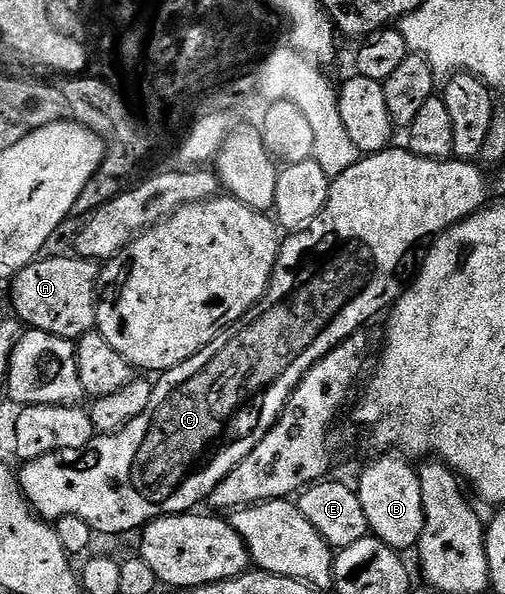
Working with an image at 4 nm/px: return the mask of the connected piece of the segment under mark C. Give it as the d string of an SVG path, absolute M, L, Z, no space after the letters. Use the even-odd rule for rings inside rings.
M391 146L382 152L363 155L355 164L348 166L348 170L344 170L339 176L333 177L330 181L330 193L324 210L320 210L320 214L316 214L316 218L312 218L312 222L308 222L303 228L291 231L287 235L290 237L287 240L285 237L281 241L278 249L278 261L274 267L270 284L266 288L266 293L236 323L230 324L223 332L218 333L216 338L212 338L212 342L208 342L208 346L204 346L204 350L200 350L192 358L180 362L180 366L161 373L154 384L154 393L148 402L148 410L144 410L144 414L132 418L132 422L128 422L118 432L95 435L94 439L88 442L88 446L77 454L72 450L53 452L39 460L27 460L21 465L22 472L20 468L17 477L30 507L47 522L57 522L65 516L75 516L76 518L84 518L84 522L88 522L95 533L102 535L103 532L106 536L118 536L121 532L135 531L134 533L137 533L145 528L151 520L159 520L161 516L189 513L191 510L197 509L194 507L201 500L202 503L209 501L212 490L216 490L218 483L237 464L244 462L244 458L248 458L248 454L252 454L252 450L256 450L260 438L264 438L264 434L270 431L270 427L276 423L278 417L286 409L291 394L304 378L304 374L308 374L311 366L320 362L320 358L328 355L337 344L343 344L352 334L363 331L367 327L365 324L373 316L380 315L382 311L383 315L393 305L394 301L402 295L404 284L398 281L398 267L401 266L402 259L421 240L427 239L426 241L429 241L446 231L447 228L452 227L452 225L467 220L469 216L482 211L487 200L486 180L482 177L481 170L483 171L477 163L468 160L457 158L433 160L432 158L417 156L415 152L410 151L409 147L397 148L397 146Z

